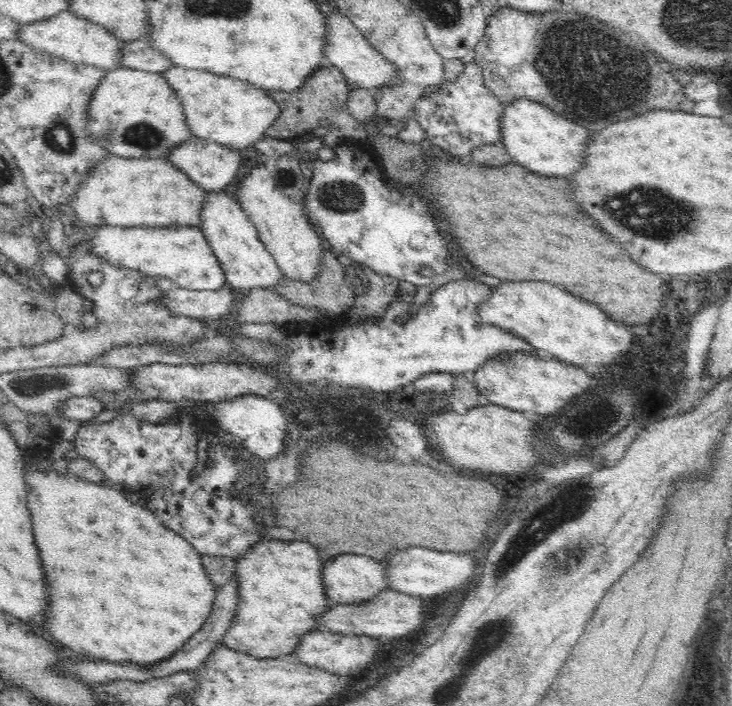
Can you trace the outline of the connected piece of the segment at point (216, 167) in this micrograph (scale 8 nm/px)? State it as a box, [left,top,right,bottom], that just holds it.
[166,137,242,191]

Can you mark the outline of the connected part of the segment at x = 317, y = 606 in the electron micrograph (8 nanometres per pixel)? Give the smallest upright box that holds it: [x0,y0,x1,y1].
[224,537,328,659]

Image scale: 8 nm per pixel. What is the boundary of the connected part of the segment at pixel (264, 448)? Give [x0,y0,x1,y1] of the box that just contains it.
[206,394,289,461]

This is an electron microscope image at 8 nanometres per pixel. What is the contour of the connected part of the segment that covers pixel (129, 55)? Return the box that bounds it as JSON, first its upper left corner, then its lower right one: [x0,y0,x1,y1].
[121,38,173,73]

